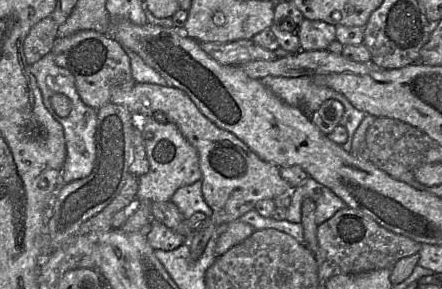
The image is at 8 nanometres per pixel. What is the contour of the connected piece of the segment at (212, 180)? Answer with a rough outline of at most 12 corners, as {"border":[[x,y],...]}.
{"border":[[134,83],[110,101],[163,113],[197,150],[212,215],[188,244],[293,189],[178,88]]}

